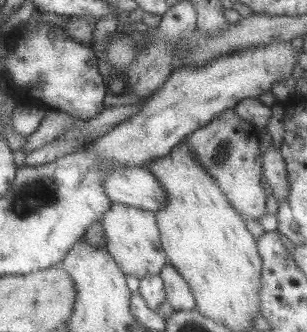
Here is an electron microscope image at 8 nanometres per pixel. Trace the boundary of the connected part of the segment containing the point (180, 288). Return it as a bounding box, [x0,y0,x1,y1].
[161,263,198,311]

